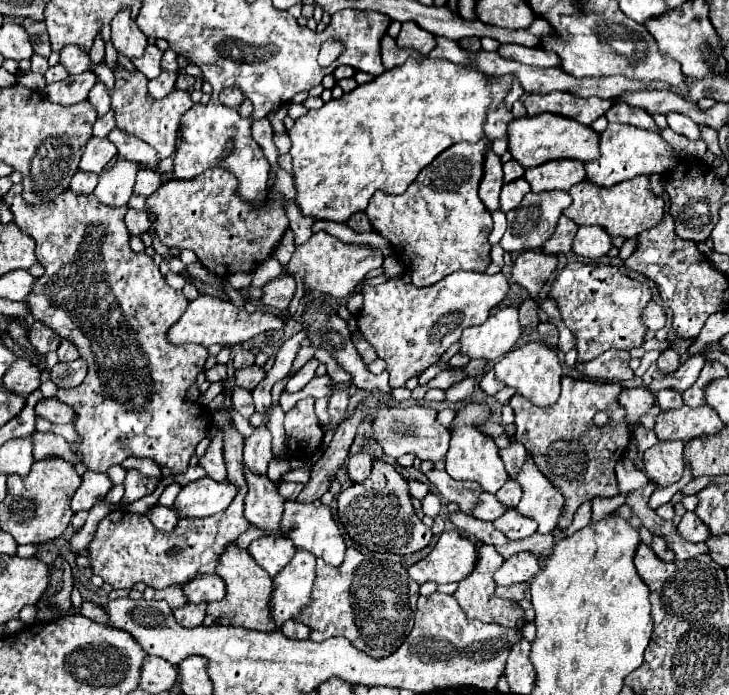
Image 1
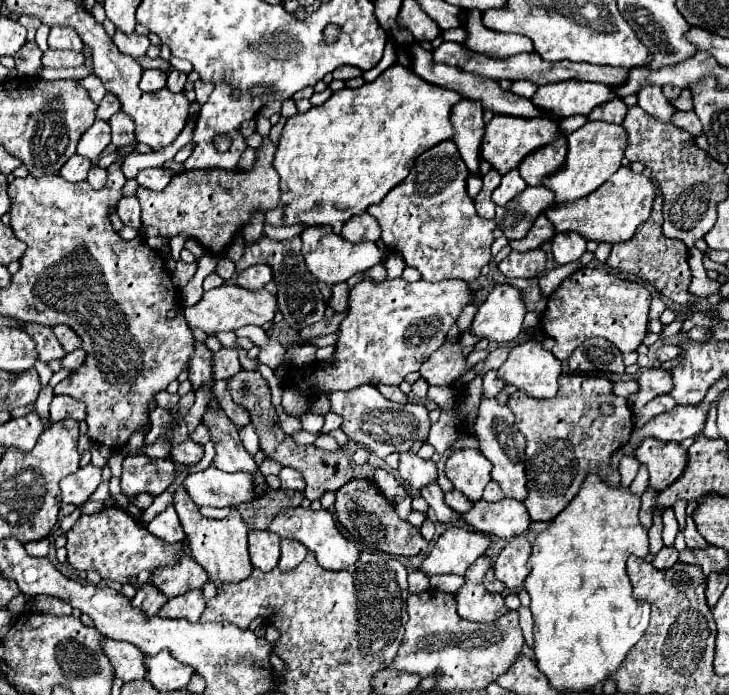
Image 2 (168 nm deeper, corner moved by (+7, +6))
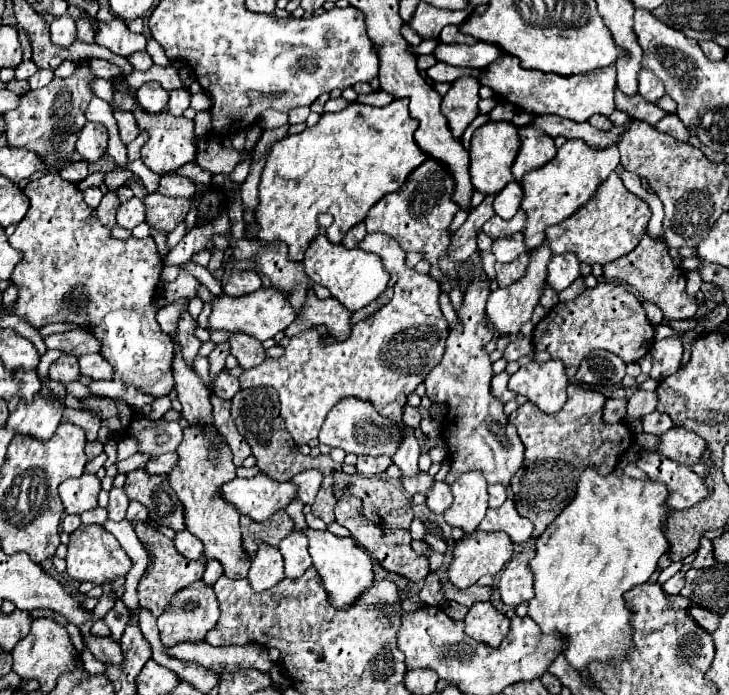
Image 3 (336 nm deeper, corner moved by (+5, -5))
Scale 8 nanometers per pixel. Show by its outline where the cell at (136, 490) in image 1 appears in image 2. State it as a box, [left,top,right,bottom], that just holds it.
[121,455,177,497]

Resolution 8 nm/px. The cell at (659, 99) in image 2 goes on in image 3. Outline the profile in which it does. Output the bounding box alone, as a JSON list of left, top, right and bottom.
[637,70,665,104]

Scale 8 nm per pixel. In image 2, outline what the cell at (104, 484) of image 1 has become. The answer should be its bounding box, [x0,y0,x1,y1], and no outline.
[61,463,101,505]

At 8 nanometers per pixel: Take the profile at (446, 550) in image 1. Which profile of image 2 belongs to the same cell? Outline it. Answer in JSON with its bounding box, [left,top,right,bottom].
[421,527,489,575]

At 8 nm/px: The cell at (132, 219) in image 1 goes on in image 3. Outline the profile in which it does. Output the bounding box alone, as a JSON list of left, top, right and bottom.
[117,198,145,230]

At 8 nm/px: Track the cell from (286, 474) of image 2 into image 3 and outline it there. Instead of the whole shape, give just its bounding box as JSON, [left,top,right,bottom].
[291,470,321,504]

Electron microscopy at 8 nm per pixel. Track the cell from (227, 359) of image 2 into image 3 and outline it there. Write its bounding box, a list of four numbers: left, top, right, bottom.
[213,370,239,400]

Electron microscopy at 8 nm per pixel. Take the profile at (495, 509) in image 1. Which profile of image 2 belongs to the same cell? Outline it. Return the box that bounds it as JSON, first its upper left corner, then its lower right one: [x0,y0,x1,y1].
[445,489,473,513]

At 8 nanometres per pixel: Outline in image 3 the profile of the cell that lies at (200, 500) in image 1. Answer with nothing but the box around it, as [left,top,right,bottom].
[219,474,297,522]

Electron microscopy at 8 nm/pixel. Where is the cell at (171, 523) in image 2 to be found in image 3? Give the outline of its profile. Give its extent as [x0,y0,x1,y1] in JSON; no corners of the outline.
[173,532,203,560]

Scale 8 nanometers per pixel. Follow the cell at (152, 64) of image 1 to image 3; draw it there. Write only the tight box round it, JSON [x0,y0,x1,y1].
[95,20,147,58]

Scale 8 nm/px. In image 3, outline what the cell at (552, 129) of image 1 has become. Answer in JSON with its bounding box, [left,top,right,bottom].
[469,122,521,194]

